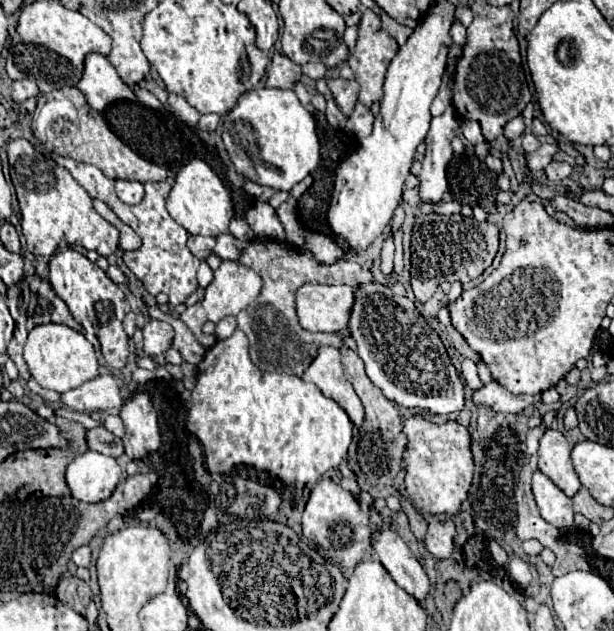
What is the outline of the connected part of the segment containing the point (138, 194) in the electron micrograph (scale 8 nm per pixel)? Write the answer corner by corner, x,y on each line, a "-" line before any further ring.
121,179
115,183
115,193
127,205
141,203
141,199
145,195
143,193
143,183
139,183
139,181
121,181

